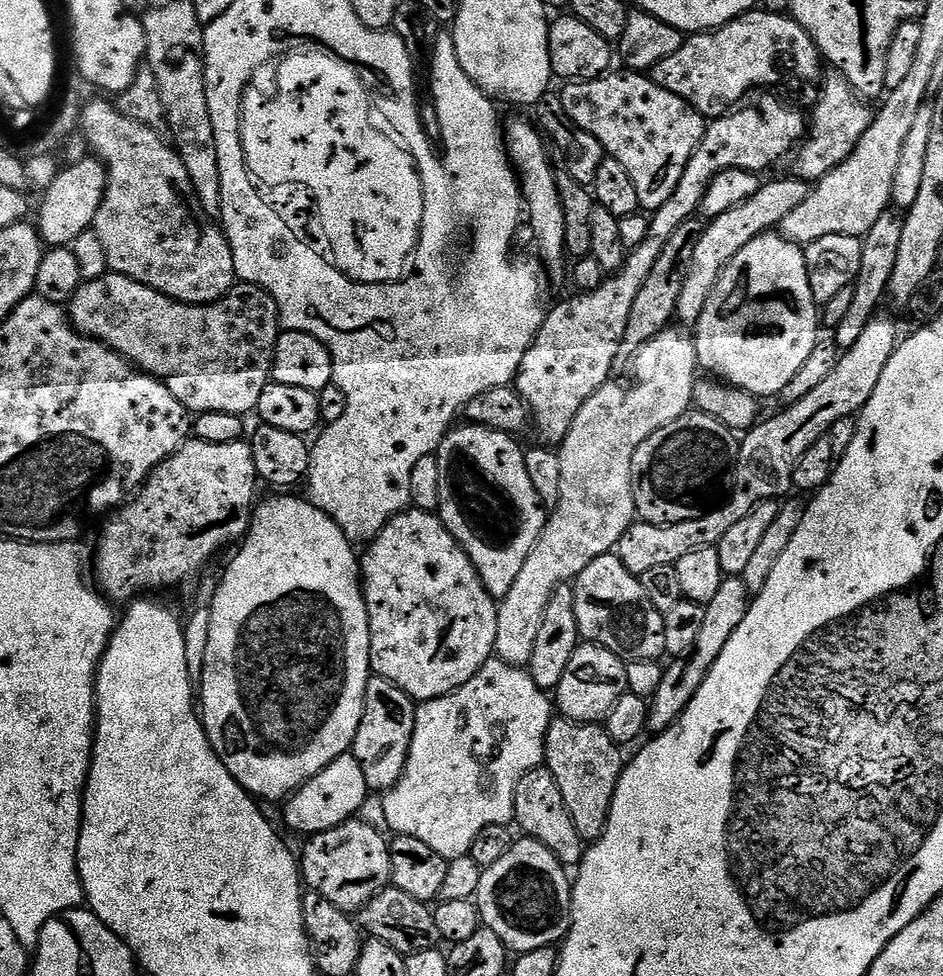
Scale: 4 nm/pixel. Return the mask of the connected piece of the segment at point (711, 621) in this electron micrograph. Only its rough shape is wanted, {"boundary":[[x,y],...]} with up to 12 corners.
{"boundary":[[725,576],[704,605],[694,646],[664,669],[648,732],[665,732],[710,674],[750,603]]}

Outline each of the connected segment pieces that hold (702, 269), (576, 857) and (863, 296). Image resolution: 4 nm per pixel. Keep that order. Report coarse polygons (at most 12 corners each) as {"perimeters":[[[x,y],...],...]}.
{"perimeters":[[[807,180],[761,183],[758,194],[704,226],[678,294],[692,326],[734,254],[779,229]],[[530,770],[514,794],[514,824],[560,864],[584,859],[558,782]],[[889,210],[862,237],[854,303],[834,330],[846,350],[881,311],[904,216]]]}

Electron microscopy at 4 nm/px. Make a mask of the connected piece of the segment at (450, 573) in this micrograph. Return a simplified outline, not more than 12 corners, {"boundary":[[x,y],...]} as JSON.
{"boundary":[[439,515],[362,556],[370,669],[417,702],[496,651],[497,597]]}

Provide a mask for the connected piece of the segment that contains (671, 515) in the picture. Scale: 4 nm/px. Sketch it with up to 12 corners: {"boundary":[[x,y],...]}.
{"boundary":[[689,410],[636,448],[637,517],[690,522],[732,496],[737,433]]}

